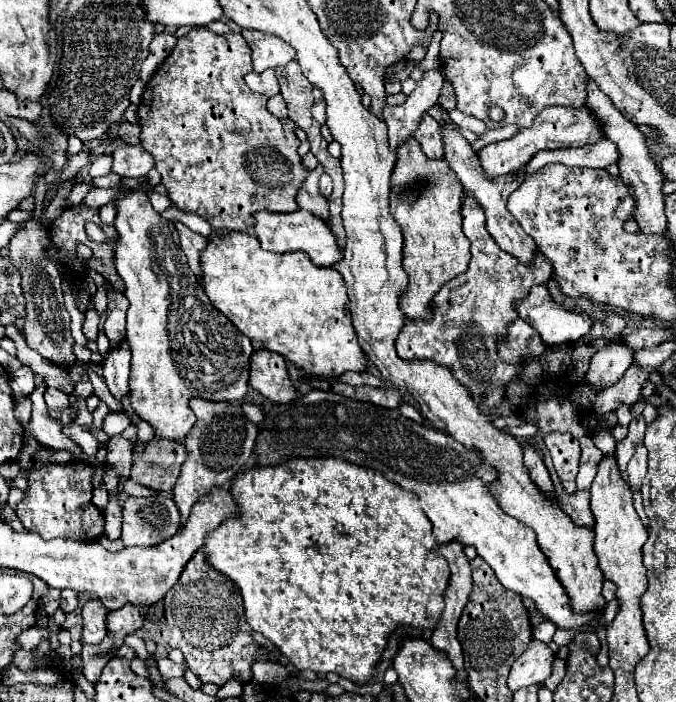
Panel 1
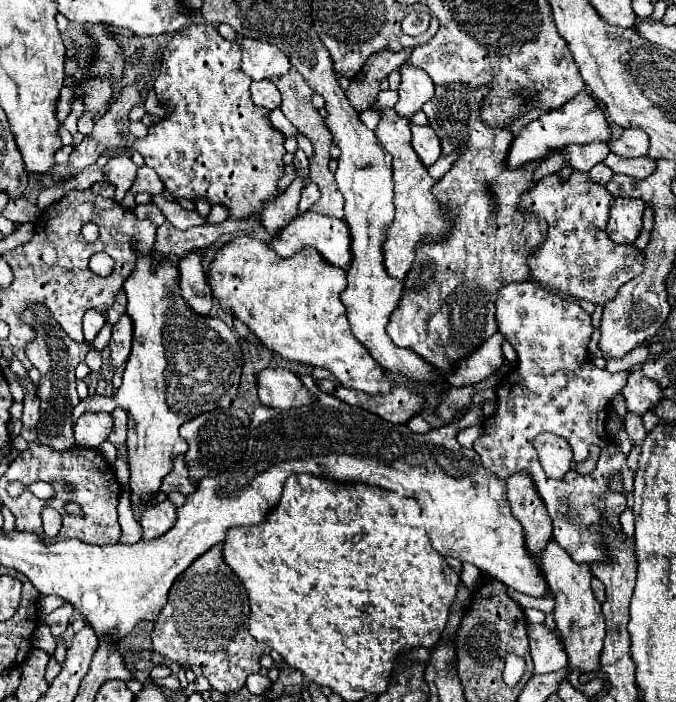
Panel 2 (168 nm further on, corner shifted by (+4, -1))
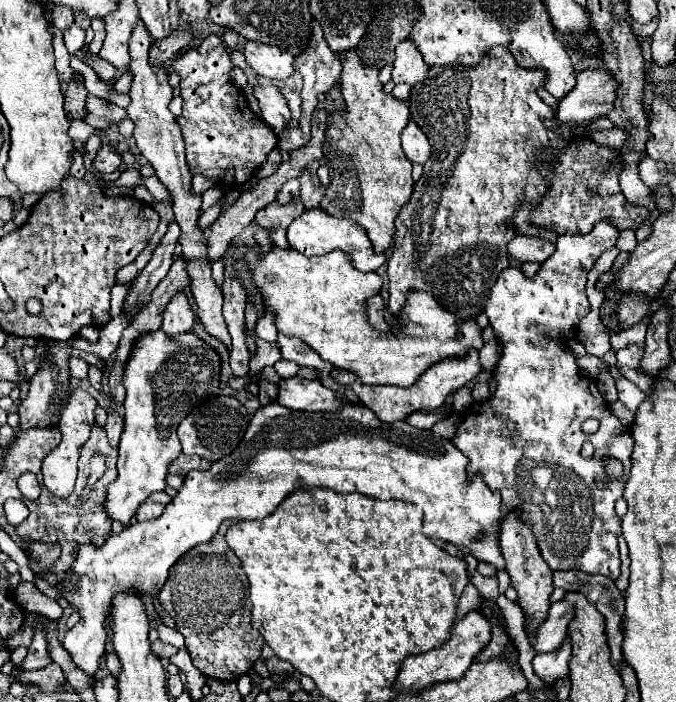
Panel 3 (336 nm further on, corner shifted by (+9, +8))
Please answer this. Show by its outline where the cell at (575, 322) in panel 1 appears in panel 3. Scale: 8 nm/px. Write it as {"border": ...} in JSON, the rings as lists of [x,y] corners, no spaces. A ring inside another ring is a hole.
{"border":[[[598,222],[590,234],[584,234],[584,236],[562,234],[562,236],[558,236],[556,252],[540,266],[540,270],[538,270],[532,278],[526,278],[526,276],[522,274],[520,268],[512,268],[512,266],[500,272],[496,284],[492,286],[492,294],[490,294],[490,298],[488,298],[488,302],[486,302],[486,314],[488,314],[488,318],[490,318],[490,324],[492,324],[492,328],[494,328],[498,340],[502,342],[502,356],[500,356],[500,360],[498,360],[498,364],[496,364],[496,368],[494,368],[494,378],[496,378],[498,386],[496,386],[494,398],[490,398],[490,400],[486,400],[484,404],[480,404],[478,410],[474,410],[474,404],[470,406],[472,412],[466,412],[462,424],[458,426],[458,430],[456,430],[454,438],[452,438],[452,444],[454,444],[460,452],[464,452],[464,456],[468,456],[468,480],[472,480],[476,474],[480,474],[482,480],[484,480],[484,484],[486,484],[492,492],[500,492],[500,496],[502,496],[502,518],[500,518],[500,522],[504,522],[506,516],[508,516],[510,512],[516,510],[516,512],[518,512],[518,518],[520,518],[524,524],[528,524],[528,528],[532,530],[532,534],[534,534],[534,538],[536,538],[536,542],[538,542],[540,554],[542,554],[542,558],[546,560],[546,564],[550,566],[550,570],[580,570],[580,572],[586,572],[586,574],[602,574],[602,576],[608,576],[610,580],[618,580],[618,576],[620,576],[620,554],[618,554],[620,520],[618,520],[618,516],[616,516],[616,512],[614,512],[614,502],[622,496],[622,490],[624,490],[626,480],[624,480],[624,478],[618,478],[616,482],[612,482],[612,480],[606,476],[604,466],[606,466],[606,458],[616,458],[616,460],[622,462],[624,474],[628,476],[628,474],[630,474],[630,456],[632,456],[632,450],[634,450],[634,440],[632,440],[632,434],[626,432],[626,426],[624,426],[616,416],[612,416],[612,412],[610,412],[610,408],[608,408],[608,402],[606,402],[606,400],[602,398],[602,394],[598,392],[596,380],[586,380],[586,378],[580,374],[578,364],[576,364],[576,356],[574,356],[574,352],[568,348],[568,342],[566,342],[566,338],[564,338],[564,332],[570,332],[570,330],[578,328],[580,320],[590,312],[590,304],[588,304],[588,298],[586,298],[586,280],[588,280],[586,276],[588,276],[590,268],[594,266],[594,262],[598,260],[598,256],[600,256],[604,250],[608,250],[608,248],[612,248],[612,246],[616,244],[616,238],[618,238],[618,230],[616,230],[610,222]],[[586,418],[598,418],[598,420],[600,420],[600,428],[598,428],[596,434],[584,434],[584,432],[580,430],[580,426],[582,426],[582,422],[584,422]],[[586,440],[594,444],[594,456],[590,456],[590,458],[584,458],[584,456],[580,454],[582,444],[584,444]]]}

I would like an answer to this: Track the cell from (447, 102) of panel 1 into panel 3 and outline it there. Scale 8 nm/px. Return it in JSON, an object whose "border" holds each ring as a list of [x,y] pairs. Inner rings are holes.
{"border":[[[492,46],[484,56],[482,60],[476,64],[476,66],[460,66],[460,64],[446,64],[446,66],[436,66],[436,68],[430,68],[428,70],[428,76],[420,82],[420,84],[414,84],[412,86],[412,92],[410,92],[410,112],[412,112],[412,120],[420,126],[422,132],[426,132],[428,136],[428,142],[432,146],[432,154],[428,158],[428,162],[424,164],[424,174],[422,178],[414,184],[414,192],[412,192],[412,198],[408,200],[408,204],[400,210],[398,218],[396,218],[396,234],[394,234],[394,246],[392,246],[392,256],[390,256],[390,262],[388,262],[388,280],[390,280],[390,312],[396,314],[402,304],[404,304],[404,298],[410,290],[424,290],[424,292],[432,292],[436,296],[436,300],[440,304],[444,304],[450,312],[454,312],[458,318],[462,320],[468,320],[468,318],[476,318],[482,310],[484,310],[484,304],[486,300],[490,298],[490,290],[492,286],[496,284],[496,278],[498,274],[508,268],[508,242],[516,236],[514,228],[510,226],[512,222],[512,216],[514,216],[514,210],[516,206],[520,204],[520,200],[526,200],[526,202],[538,202],[540,196],[544,194],[546,186],[544,186],[544,180],[538,172],[538,168],[530,162],[532,156],[534,156],[534,150],[544,150],[544,148],[556,148],[556,150],[562,150],[570,136],[572,136],[571,128],[568,125],[561,125],[557,130],[548,130],[544,126],[544,120],[552,119],[554,117],[554,110],[544,104],[538,94],[536,94],[536,88],[542,86],[544,82],[544,70],[538,70],[538,68],[522,68],[516,64],[514,56],[510,54],[510,50],[506,46]]]}

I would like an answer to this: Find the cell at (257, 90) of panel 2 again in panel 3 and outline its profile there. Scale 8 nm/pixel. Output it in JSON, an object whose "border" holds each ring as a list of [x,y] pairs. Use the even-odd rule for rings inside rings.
{"border":[[[256,86],[254,96],[258,98],[260,108],[262,108],[262,120],[276,134],[280,134],[286,128],[288,120],[292,118],[290,108],[288,108],[284,96],[280,94],[280,90],[276,86]]]}

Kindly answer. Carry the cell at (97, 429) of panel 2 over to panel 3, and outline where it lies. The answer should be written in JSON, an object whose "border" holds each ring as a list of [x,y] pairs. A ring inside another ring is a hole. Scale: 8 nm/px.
{"border":[[[74,390],[68,396],[68,404],[60,410],[60,444],[44,458],[42,462],[42,474],[44,474],[44,486],[56,494],[66,498],[68,494],[72,494],[74,490],[74,482],[76,482],[76,466],[78,466],[78,458],[80,458],[80,448],[86,444],[88,436],[90,436],[90,428],[94,424],[94,410],[96,410],[96,400],[90,392],[86,390]]]}

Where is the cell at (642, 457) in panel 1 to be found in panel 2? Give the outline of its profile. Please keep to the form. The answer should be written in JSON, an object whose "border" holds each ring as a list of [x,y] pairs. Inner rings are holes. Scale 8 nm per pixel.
{"border":[[[627,413],[627,417],[625,417],[625,429],[627,429],[627,433],[629,433],[629,439],[631,439],[633,447],[641,445],[641,443],[645,441],[645,437],[647,437],[647,431],[645,431],[643,421],[641,421],[639,415]]]}

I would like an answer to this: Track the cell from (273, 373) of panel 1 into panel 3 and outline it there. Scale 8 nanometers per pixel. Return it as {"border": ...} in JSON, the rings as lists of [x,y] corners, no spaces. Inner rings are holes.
{"border":[[[298,376],[280,382],[278,402],[302,412],[338,412],[342,408],[336,392],[324,388],[320,380],[304,380]]]}

